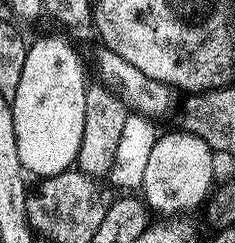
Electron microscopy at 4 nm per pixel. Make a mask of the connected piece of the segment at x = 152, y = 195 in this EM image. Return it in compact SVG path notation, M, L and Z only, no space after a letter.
M175 130L157 135L156 145L150 151L146 165L145 180L142 187L142 200L153 213L165 212L172 218L175 212L187 208L199 209L208 199L214 188L212 182L212 148L202 138L192 132Z

